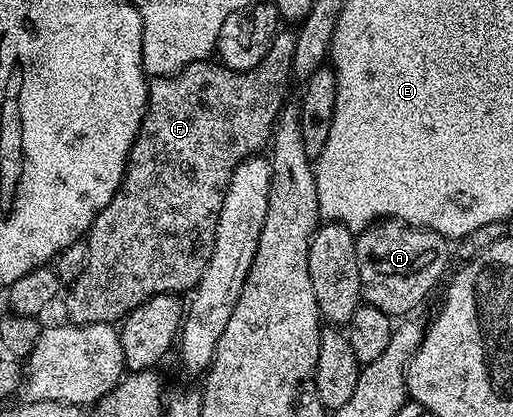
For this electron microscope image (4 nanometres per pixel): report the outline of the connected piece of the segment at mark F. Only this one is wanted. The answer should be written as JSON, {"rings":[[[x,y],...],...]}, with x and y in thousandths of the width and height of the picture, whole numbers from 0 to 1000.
{"rings":[[[567,70],[546,72],[528,103],[522,125],[517,127],[509,146],[483,170],[458,173],[433,156],[411,153],[411,146],[390,146],[370,151],[368,158],[357,161],[339,180],[312,180],[296,187],[287,201],[287,259],[283,261],[283,281],[275,290],[275,309],[267,319],[267,329],[255,350],[255,365],[248,379],[248,412],[240,417],[236,444],[228,453],[228,463],[220,472],[220,482],[212,482],[212,492],[205,492],[205,501],[197,501],[197,511],[189,511],[189,520],[181,530],[177,552],[166,566],[166,580],[173,597],[173,616],[166,626],[166,647],[160,650],[158,664],[150,664],[144,679],[136,681],[131,707],[131,755],[129,763],[140,775],[214,775],[230,777],[259,741],[267,741],[267,731],[275,731],[283,722],[290,722],[290,712],[300,707],[337,707],[343,703],[370,700],[392,674],[392,664],[400,655],[400,645],[407,635],[407,616],[415,607],[415,588],[419,585],[419,561],[423,559],[423,530],[431,511],[431,492],[435,489],[435,468],[442,458],[442,446],[450,432],[450,417],[462,405],[462,396],[472,381],[487,381],[503,374],[505,362],[522,350],[528,338],[528,317],[536,312],[536,283],[544,269],[552,264],[559,237],[559,206],[571,199],[567,168],[571,165],[571,118],[575,115],[575,74]]]}

